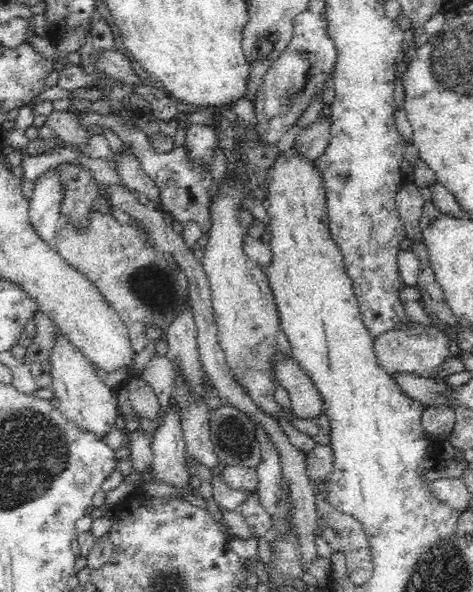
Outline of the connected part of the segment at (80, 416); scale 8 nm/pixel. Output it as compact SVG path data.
M64 334L56 335L56 343L50 353L51 376L50 388L56 398L56 407L74 423L79 430L89 431L102 439L114 429L119 416L115 388L104 384L96 369L82 352L79 352Z

